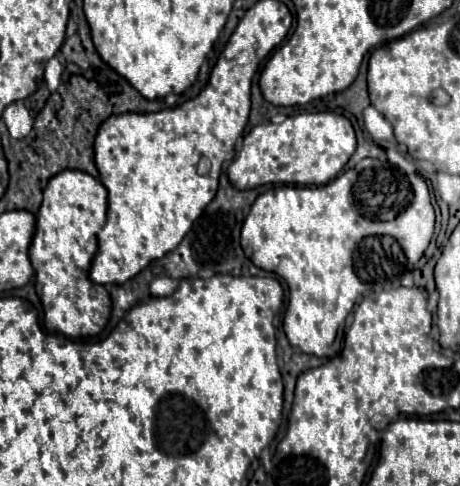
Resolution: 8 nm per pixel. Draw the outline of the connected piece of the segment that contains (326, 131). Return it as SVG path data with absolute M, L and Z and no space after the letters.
M303 113L283 123L257 125L245 135L243 151L229 167L229 181L237 189L255 189L269 183L285 185L327 185L345 167L357 149L353 125L337 113Z

